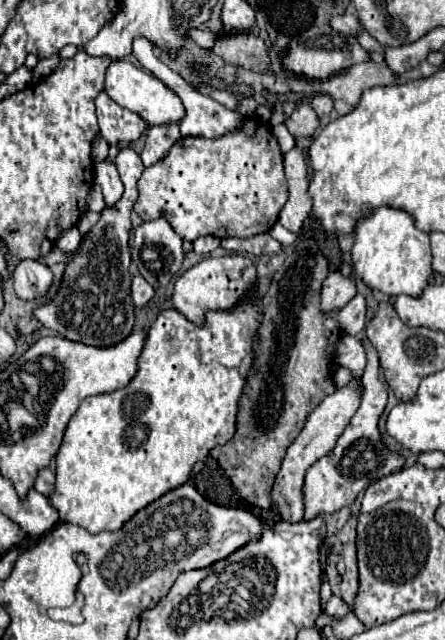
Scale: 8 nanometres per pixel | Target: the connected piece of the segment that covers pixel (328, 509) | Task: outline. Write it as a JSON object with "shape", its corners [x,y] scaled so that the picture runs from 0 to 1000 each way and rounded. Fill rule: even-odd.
{"shape":[[[831,561],[827,573],[813,586],[818,617],[813,633],[800,648],[787,655],[773,677],[760,683],[751,702],[719,714],[692,736],[683,755],[683,786],[688,786],[688,811],[706,811],[715,802],[751,802],[778,789],[791,789],[809,767],[827,764],[840,752],[872,745],[912,730],[912,717],[894,708],[876,708],[858,692],[858,680],[849,670],[849,658],[872,630],[872,608],[849,583],[849,564]]]}

